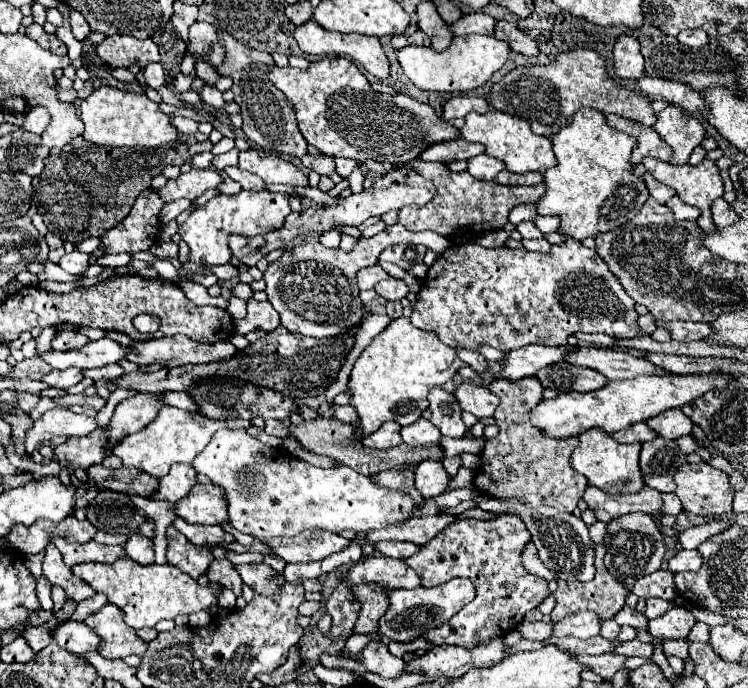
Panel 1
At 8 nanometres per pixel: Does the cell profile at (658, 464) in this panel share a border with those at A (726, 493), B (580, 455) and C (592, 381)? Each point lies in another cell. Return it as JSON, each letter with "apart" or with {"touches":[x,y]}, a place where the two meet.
{"A":{"touches":[674,474]},"B":{"touches":[639,465]},"C":"apart"}

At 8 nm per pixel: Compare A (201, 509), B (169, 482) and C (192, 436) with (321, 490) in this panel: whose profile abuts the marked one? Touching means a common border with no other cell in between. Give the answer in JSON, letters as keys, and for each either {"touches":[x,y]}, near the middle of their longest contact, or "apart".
{"A":{"touches":[225,499]},"B":{"touches":[194,468]},"C":{"touches":[213,435]}}

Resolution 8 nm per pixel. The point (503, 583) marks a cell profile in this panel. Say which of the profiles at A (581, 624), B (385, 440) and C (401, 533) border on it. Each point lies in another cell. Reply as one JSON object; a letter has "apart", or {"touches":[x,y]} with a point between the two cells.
{"A":"apart","B":"apart","C":{"touches":[439,533]}}

